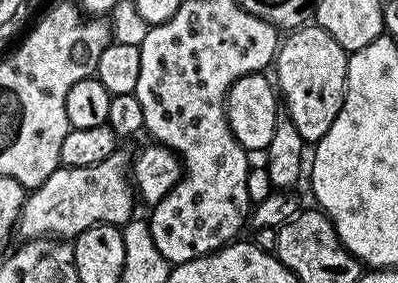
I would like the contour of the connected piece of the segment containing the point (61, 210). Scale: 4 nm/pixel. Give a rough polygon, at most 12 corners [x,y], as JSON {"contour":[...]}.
{"contour":[[132,154],[61,167],[26,194],[23,241],[126,225]]}

